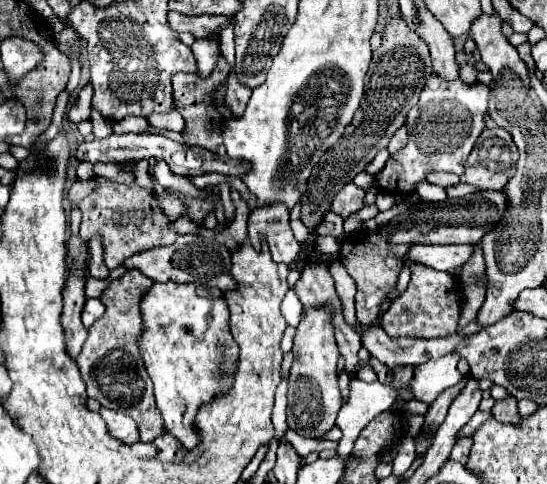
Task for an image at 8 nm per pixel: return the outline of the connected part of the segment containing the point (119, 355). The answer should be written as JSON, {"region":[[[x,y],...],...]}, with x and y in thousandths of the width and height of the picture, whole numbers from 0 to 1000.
{"region":[[[234,556],[219,576],[201,581],[183,610],[183,622],[194,630],[194,647],[161,680],[161,700],[139,738],[150,783],[161,800],[161,820],[179,824],[183,837],[197,845],[227,849],[249,866],[256,882],[256,911],[278,911],[303,890],[293,849],[285,845],[278,783],[271,779],[252,725],[252,700],[263,680],[256,622],[278,585],[282,581],[252,556]]]}

